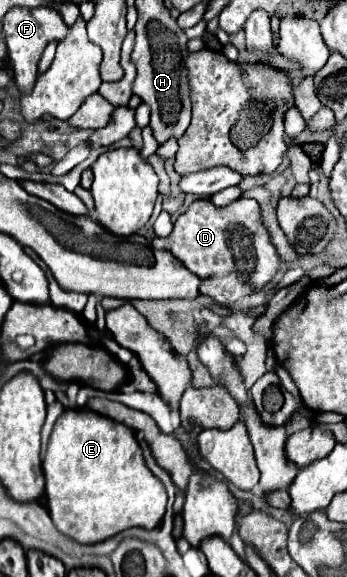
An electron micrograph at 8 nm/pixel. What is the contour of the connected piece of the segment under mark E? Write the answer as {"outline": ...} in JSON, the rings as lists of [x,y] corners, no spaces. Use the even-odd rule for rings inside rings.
{"outline":[[[87,408],[63,410],[49,436],[43,460],[43,472],[45,472],[45,506],[49,510],[53,524],[57,526],[59,532],[71,536],[81,544],[101,542],[131,526],[155,528],[165,514],[167,504],[165,486],[147,468],[135,432],[131,428],[125,428],[123,424],[117,424],[115,420],[101,418],[93,410]]]}

